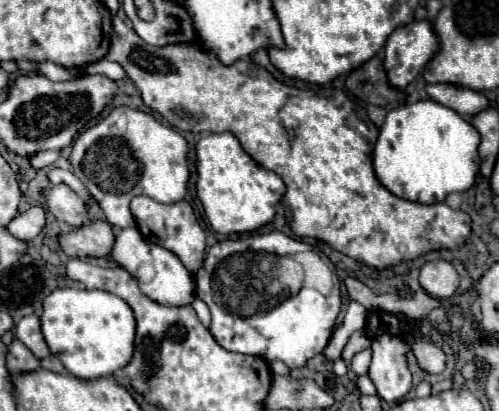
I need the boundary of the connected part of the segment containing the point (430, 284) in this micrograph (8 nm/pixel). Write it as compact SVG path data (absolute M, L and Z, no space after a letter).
M435 260L427 262L421 268L419 284L425 292L429 292L433 298L451 298L459 288L459 274L447 260Z

